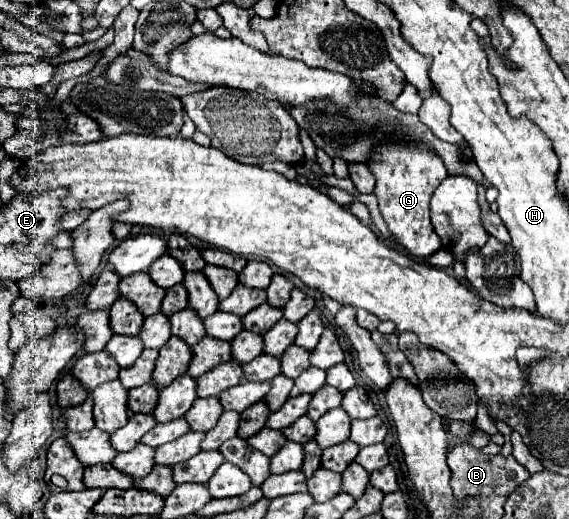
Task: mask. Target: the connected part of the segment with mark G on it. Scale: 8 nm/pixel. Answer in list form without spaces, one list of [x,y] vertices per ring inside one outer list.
[[[387,140],[373,154],[369,168],[377,180],[375,196],[379,200],[379,210],[391,236],[409,254],[417,258],[429,258],[431,254],[435,254],[441,248],[441,240],[431,228],[429,200],[431,200],[431,192],[447,176],[447,168],[443,160],[433,156],[433,152],[423,144],[405,144],[397,140],[393,142]]]

